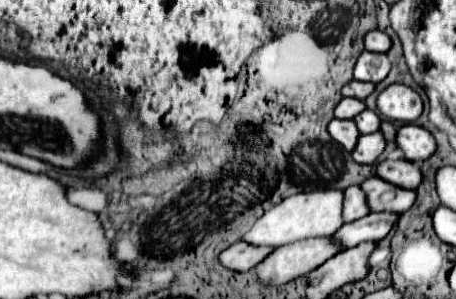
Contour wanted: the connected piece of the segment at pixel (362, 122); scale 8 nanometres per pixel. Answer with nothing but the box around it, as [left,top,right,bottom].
[355,110,381,134]

